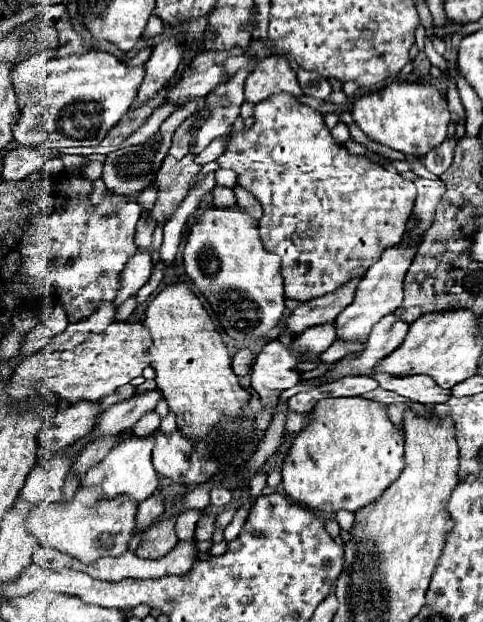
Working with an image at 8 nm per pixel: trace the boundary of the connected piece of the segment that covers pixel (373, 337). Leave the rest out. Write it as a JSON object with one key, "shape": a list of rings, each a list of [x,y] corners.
{"shape":[[[393,313],[385,315],[385,319],[381,319],[377,323],[377,327],[373,327],[361,357],[347,361],[347,363],[339,363],[335,369],[331,369],[321,379],[337,381],[339,377],[345,377],[345,375],[371,375],[373,365],[379,359],[383,359],[385,355],[389,355],[395,347],[399,347],[401,341],[405,339],[405,335],[407,335],[405,321],[397,319]]]}

